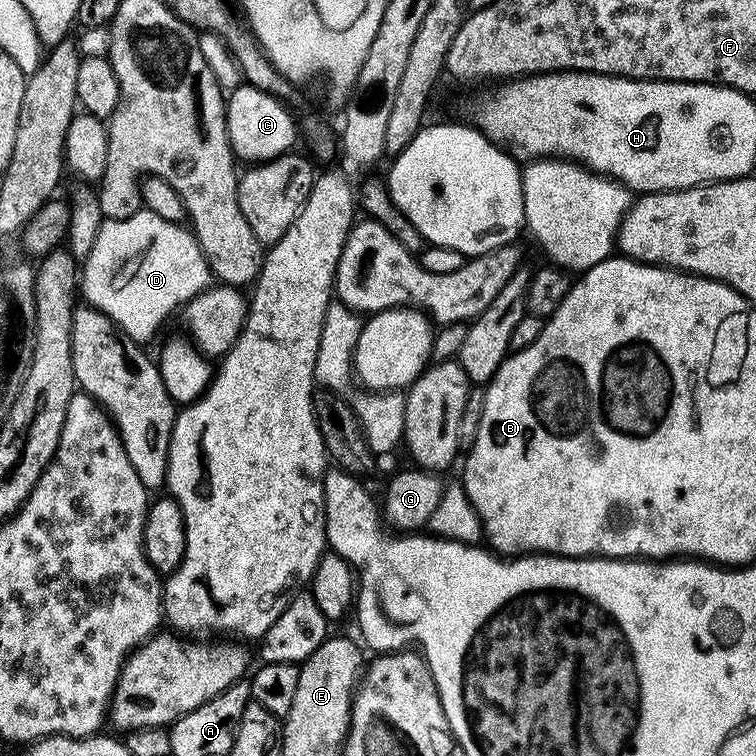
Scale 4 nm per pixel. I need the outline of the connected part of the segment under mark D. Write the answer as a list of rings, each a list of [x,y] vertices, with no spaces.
[[[141,210],[130,214],[130,218],[122,218],[121,220],[104,220],[98,230],[98,238],[94,238],[94,246],[90,246],[90,254],[82,262],[82,296],[84,296],[89,305],[97,308],[102,314],[106,314],[116,324],[117,328],[121,328],[130,339],[136,341],[137,344],[147,345],[147,340],[152,340],[156,336],[156,327],[171,314],[172,311],[179,309],[181,306],[193,300],[197,294],[209,287],[210,273],[208,271],[208,263],[202,254],[202,250],[198,246],[195,236],[183,223],[175,224],[174,222],[166,222],[166,218],[158,218],[158,214]]]

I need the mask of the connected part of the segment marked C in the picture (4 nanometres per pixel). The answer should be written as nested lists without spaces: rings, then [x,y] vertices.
[[[241,83],[227,93],[224,117],[232,155],[237,161],[273,160],[275,156],[285,155],[291,149],[288,147],[298,140],[298,120],[292,117],[288,108],[291,107],[285,101],[258,90],[252,84]]]

